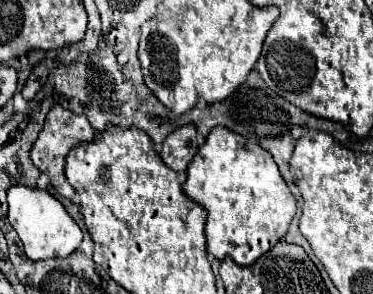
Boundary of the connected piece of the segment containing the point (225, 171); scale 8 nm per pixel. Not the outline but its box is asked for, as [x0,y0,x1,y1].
[183,127,297,265]

